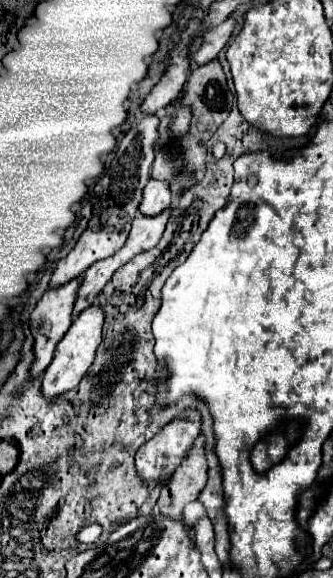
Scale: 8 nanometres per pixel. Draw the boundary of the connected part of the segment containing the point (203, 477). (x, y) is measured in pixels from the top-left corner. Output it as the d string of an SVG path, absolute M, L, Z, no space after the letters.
M199 433L197 437L197 443L193 445L193 451L189 451L189 455L185 457L185 463L181 463L181 467L177 467L175 475L169 479L169 483L161 489L161 497L159 497L159 503L163 505L161 507L161 513L163 515L169 515L169 517L175 517L175 519L181 519L183 515L183 507L197 499L201 489L205 487L207 483L207 463L205 463L205 435Z

